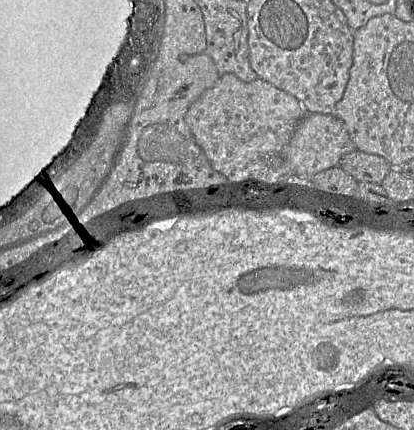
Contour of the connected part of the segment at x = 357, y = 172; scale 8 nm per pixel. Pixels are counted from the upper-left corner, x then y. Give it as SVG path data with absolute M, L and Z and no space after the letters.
M355 150L344 155L338 165L358 182L381 184L392 166L383 157Z

